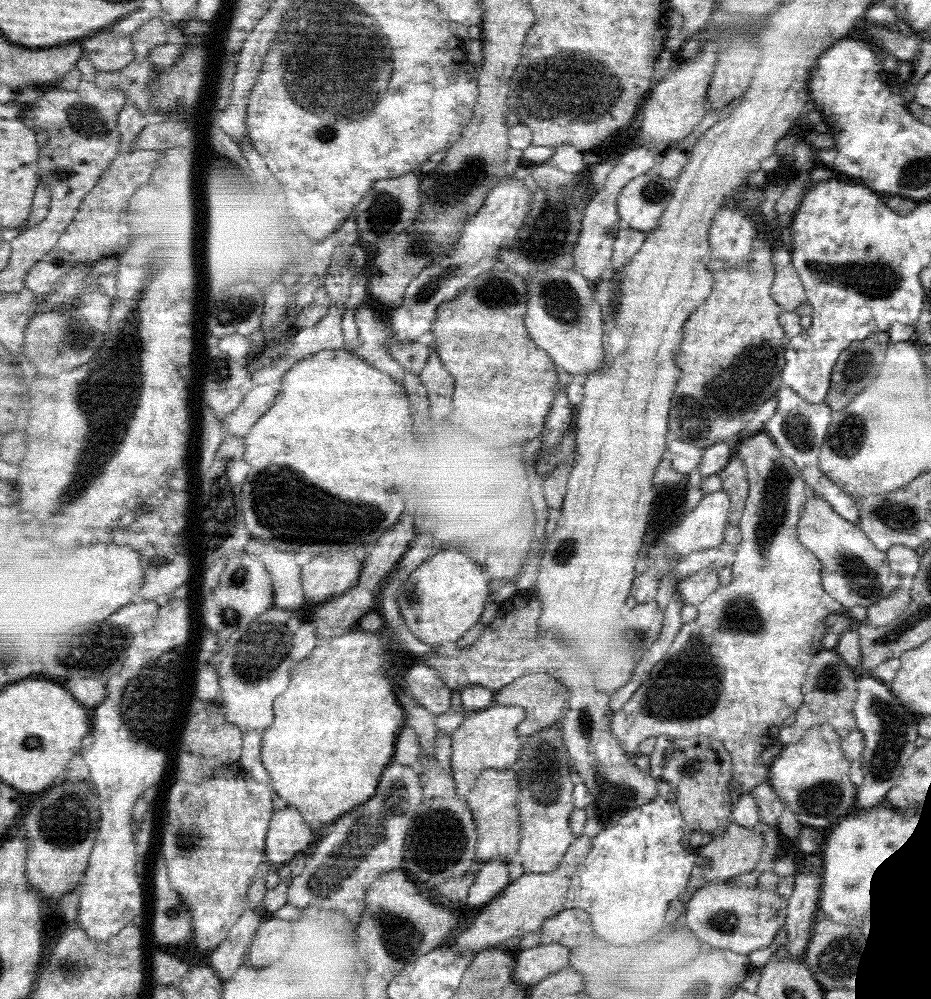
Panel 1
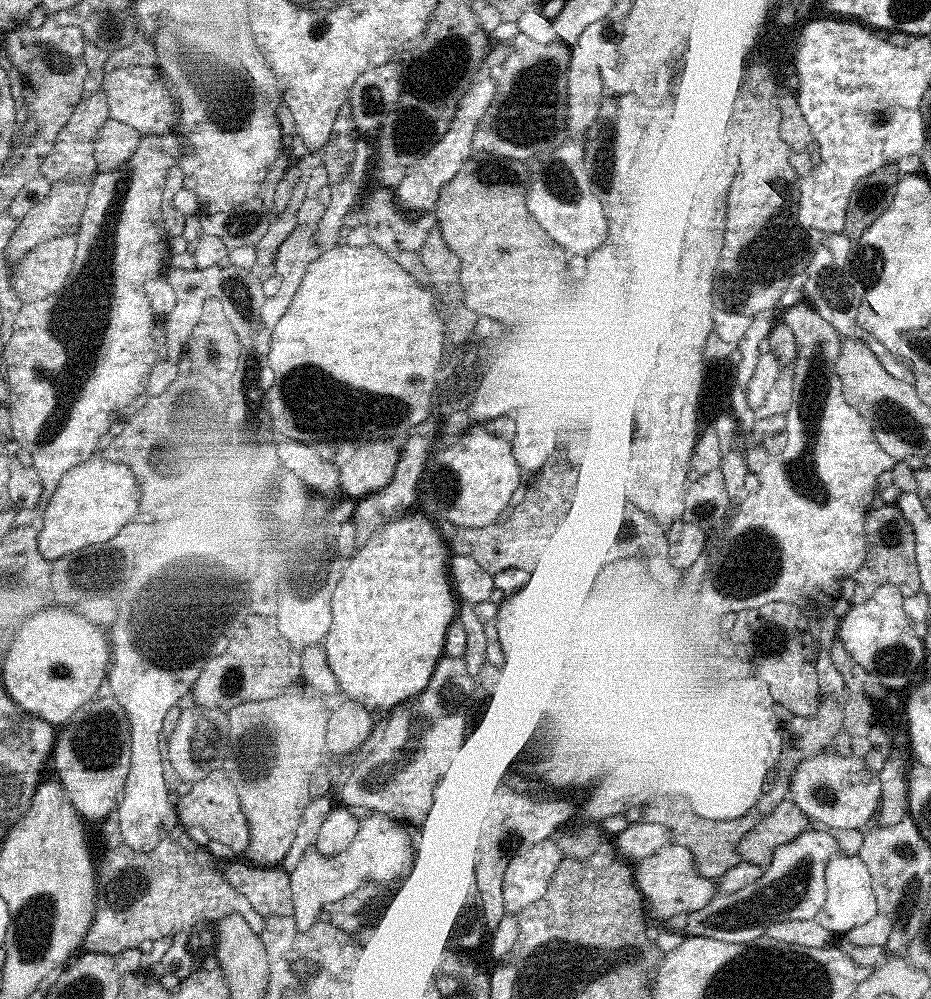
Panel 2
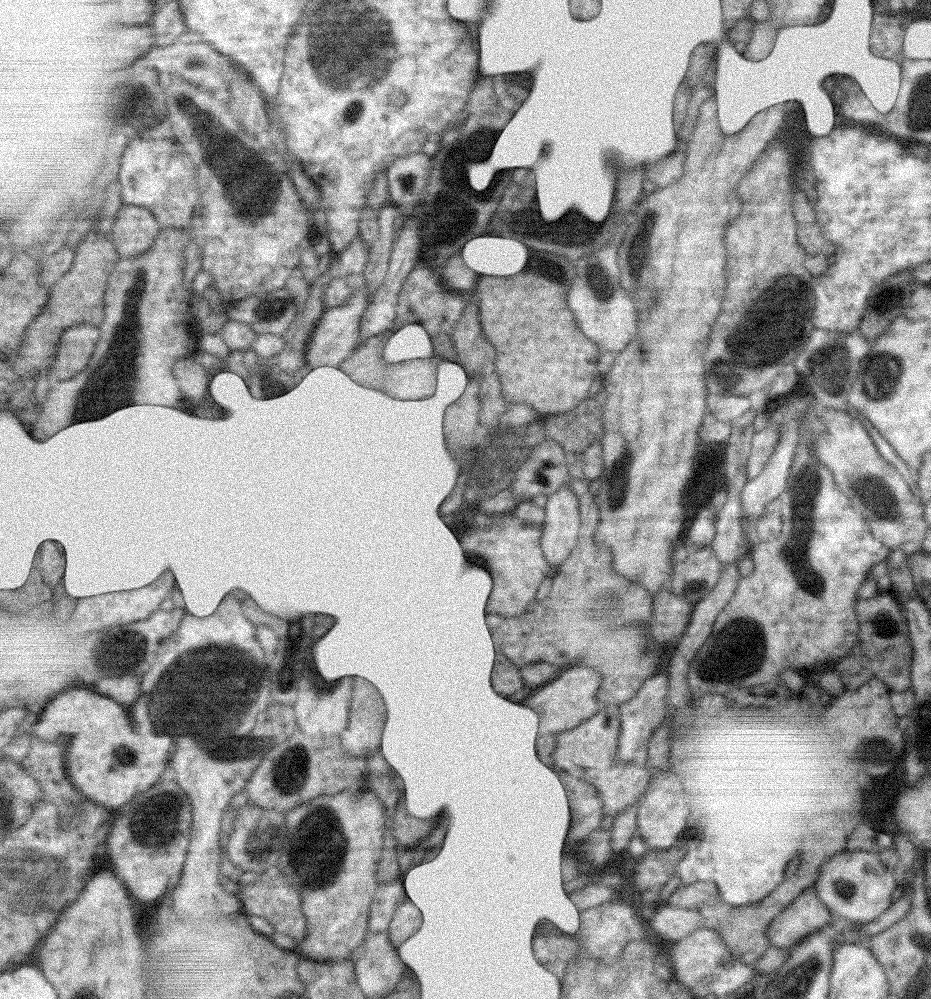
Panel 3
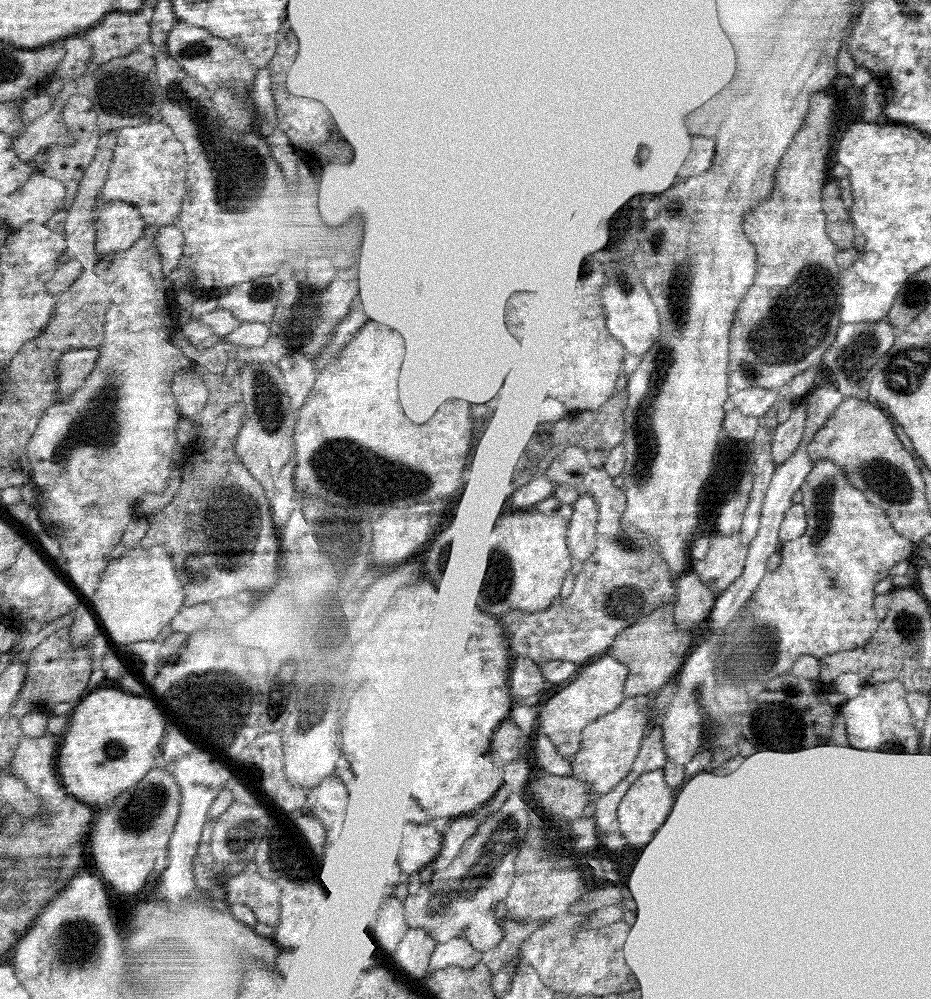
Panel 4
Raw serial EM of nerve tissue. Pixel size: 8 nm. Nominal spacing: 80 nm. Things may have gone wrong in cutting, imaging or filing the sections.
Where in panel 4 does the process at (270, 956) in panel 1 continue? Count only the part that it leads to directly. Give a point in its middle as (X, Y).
(411, 959)

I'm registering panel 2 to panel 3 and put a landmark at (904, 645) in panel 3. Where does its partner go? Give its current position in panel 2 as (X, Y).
(913, 556)

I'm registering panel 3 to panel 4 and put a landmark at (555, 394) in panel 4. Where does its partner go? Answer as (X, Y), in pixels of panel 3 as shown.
(531, 395)

